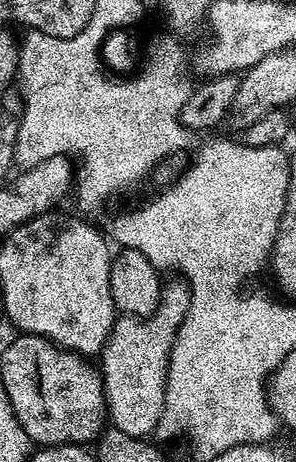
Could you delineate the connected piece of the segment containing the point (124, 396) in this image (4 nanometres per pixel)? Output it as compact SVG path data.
M176 280L164 282L159 307L151 317L118 316L99 354L108 420L112 428L123 431L123 435L128 437L145 439L156 434L157 424L163 415L171 347L191 307L189 282Z

